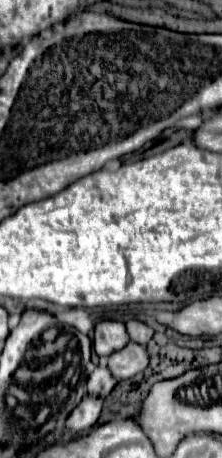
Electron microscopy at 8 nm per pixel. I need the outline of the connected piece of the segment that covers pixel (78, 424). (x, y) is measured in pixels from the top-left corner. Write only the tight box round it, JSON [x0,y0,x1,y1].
[67,396,103,432]

